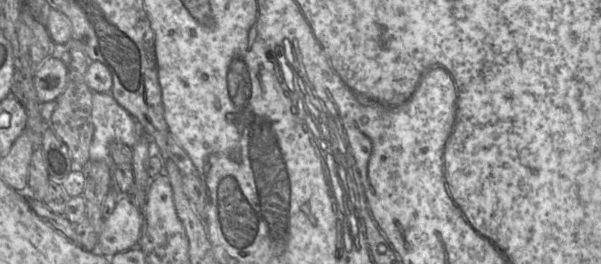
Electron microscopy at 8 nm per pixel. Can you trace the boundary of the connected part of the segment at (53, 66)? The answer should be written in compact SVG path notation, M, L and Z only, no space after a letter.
M47 57L35 70L33 81L41 103L56 100L64 91L69 68L57 57Z

